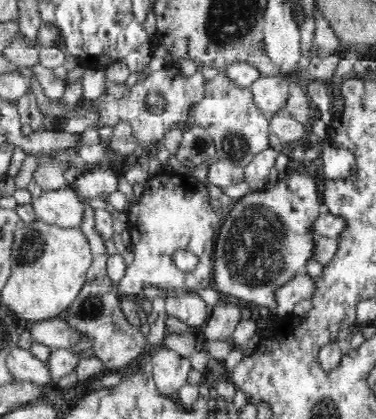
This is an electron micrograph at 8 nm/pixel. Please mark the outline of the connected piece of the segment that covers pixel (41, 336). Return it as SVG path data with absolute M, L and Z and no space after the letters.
M61 318L45 319L29 324L35 342L49 346L51 350L71 349L77 354L87 355L91 341L71 329Z

